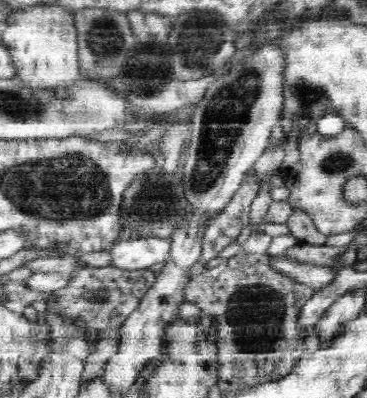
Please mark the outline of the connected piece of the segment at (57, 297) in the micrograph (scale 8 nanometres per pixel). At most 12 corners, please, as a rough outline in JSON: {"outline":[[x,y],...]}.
{"outline":[[88,267],[46,312],[76,327],[121,327],[156,281],[150,269]]}

